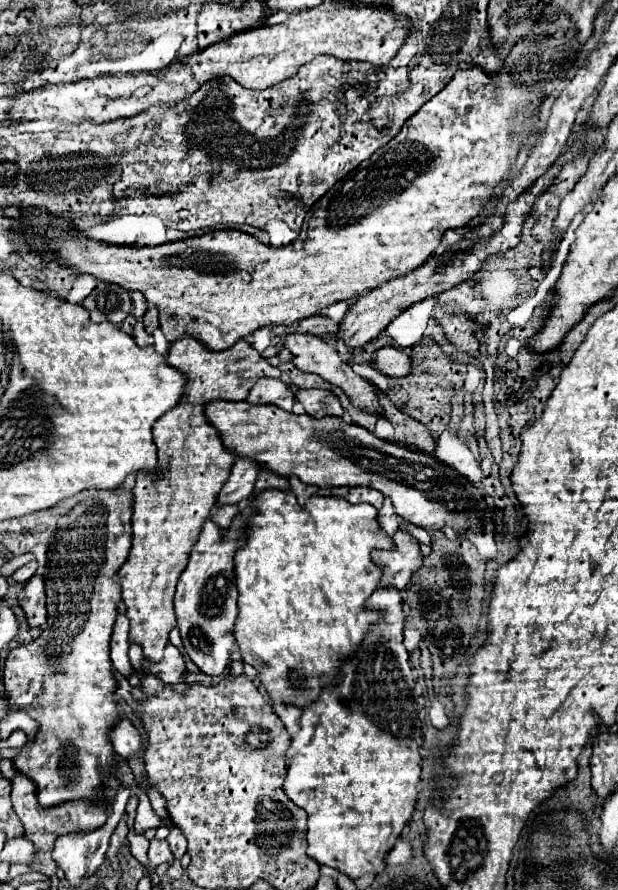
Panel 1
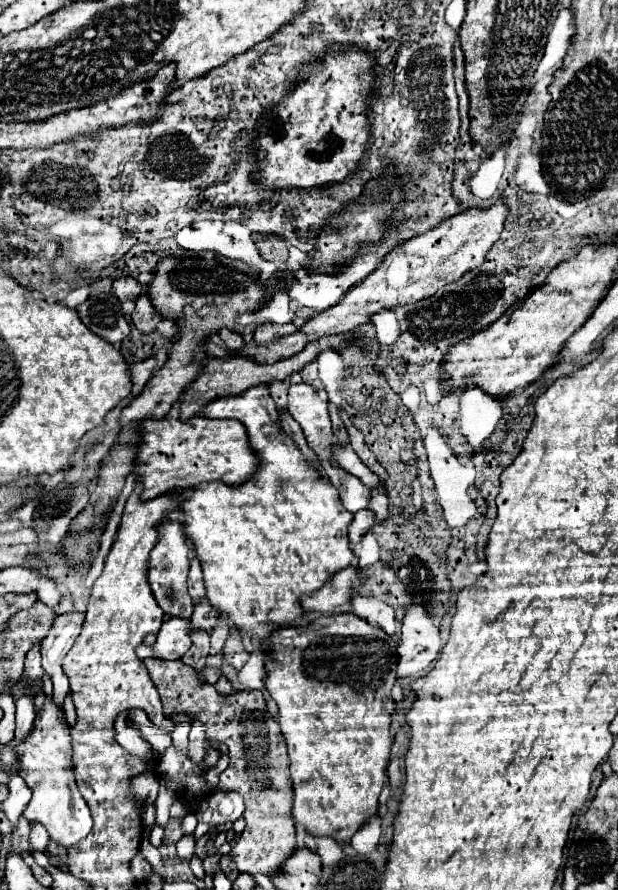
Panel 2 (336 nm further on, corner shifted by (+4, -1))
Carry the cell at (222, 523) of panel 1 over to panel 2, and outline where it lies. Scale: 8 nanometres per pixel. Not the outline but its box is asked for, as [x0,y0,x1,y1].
[192,601,218,633]

